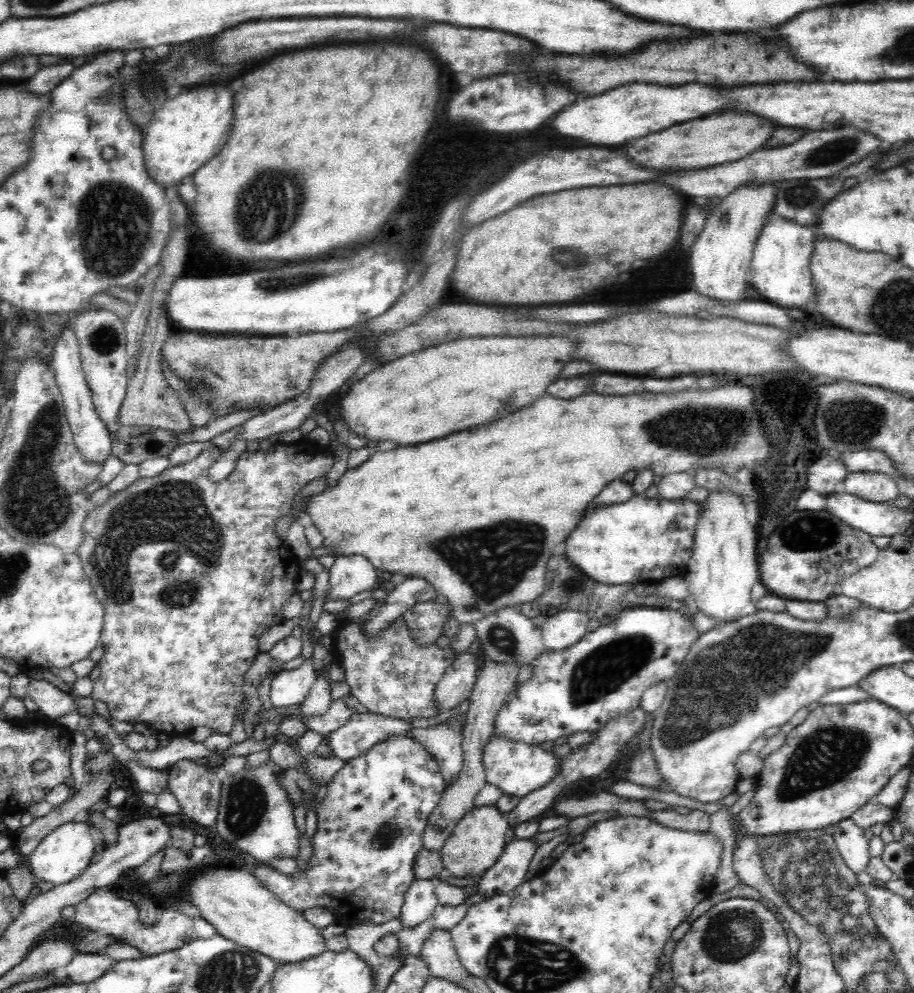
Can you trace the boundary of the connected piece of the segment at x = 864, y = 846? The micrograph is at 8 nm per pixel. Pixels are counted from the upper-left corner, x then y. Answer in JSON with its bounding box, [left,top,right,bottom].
[833,818,870,874]

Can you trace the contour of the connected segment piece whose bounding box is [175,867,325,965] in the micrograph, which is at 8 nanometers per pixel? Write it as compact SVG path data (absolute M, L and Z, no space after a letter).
M228 867L196 869L187 879L187 882L183 883L182 887L176 888L176 891L176 899L188 902L195 909L198 909L202 919L206 919L207 922L212 924L218 935L237 942L247 949L265 954L280 965L300 962L325 950L324 939L322 939L320 931L313 924L306 921L300 912L290 909L290 906L270 893L270 890L258 881L251 870Z

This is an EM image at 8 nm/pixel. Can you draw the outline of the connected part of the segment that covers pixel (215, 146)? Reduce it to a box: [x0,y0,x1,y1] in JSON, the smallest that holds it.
[142,84,232,188]

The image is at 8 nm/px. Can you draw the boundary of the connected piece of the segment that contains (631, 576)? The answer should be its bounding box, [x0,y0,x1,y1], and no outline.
[563,494,703,588]

